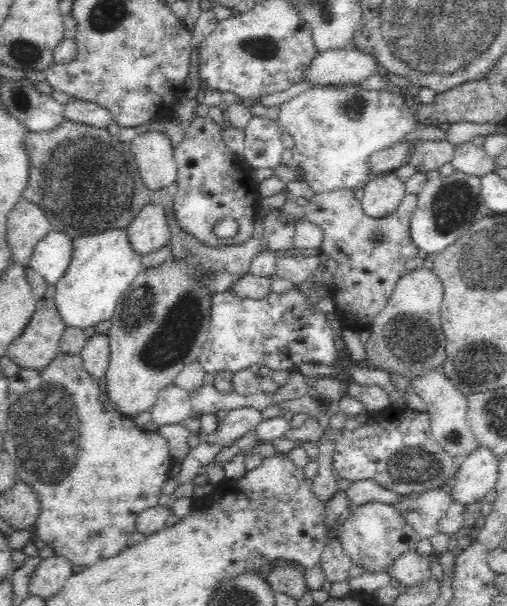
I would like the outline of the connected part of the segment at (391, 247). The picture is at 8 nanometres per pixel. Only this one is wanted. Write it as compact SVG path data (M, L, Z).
M354 189L314 194L306 200L303 210L304 218L319 226L324 234L319 251L327 254L337 263L337 269L332 280L334 283L329 288L329 294L337 302L335 313L344 325L362 329L370 326L372 320L378 315L378 312L381 312L381 309L393 294L397 281L408 273L405 269L405 263L417 256L418 248L411 241L409 234L409 222L417 206L417 195L406 194L393 214L383 218L373 218L363 212L358 194L359 192L355 192Z

